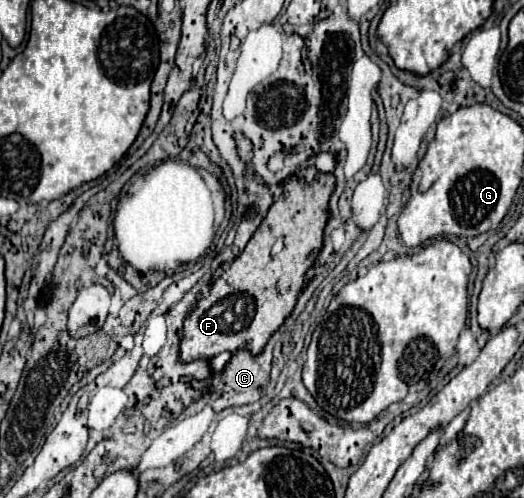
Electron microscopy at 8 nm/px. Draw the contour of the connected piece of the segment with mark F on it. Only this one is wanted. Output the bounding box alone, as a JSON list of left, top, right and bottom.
[180,167,334,363]

